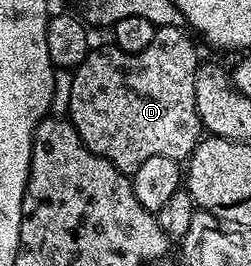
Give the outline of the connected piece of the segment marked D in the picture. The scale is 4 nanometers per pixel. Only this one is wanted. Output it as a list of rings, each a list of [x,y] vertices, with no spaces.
[[[159,26],[152,36],[152,44],[144,52],[129,54],[107,44],[103,50],[91,49],[89,56],[73,67],[68,121],[91,152],[108,160],[122,174],[133,176],[136,168],[151,156],[189,159],[203,137],[204,127],[196,108],[196,72],[200,59],[189,36],[182,26]]]

